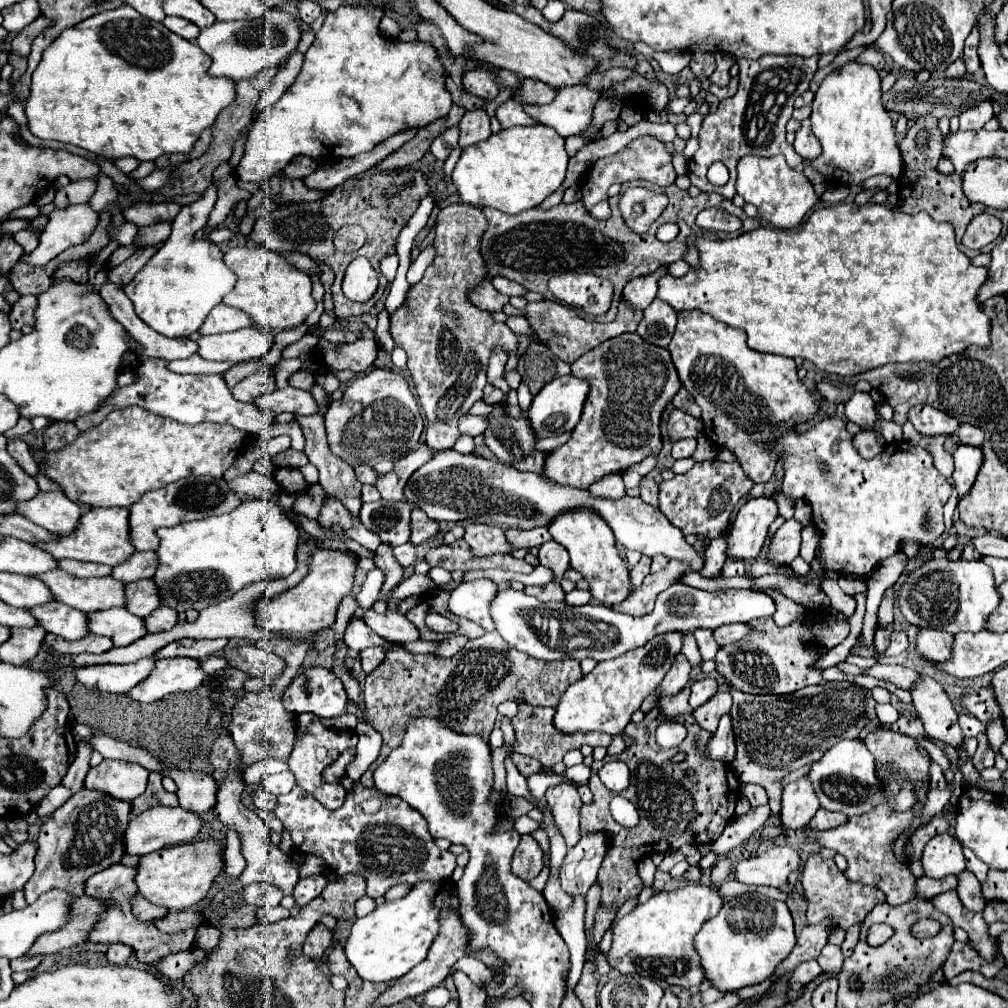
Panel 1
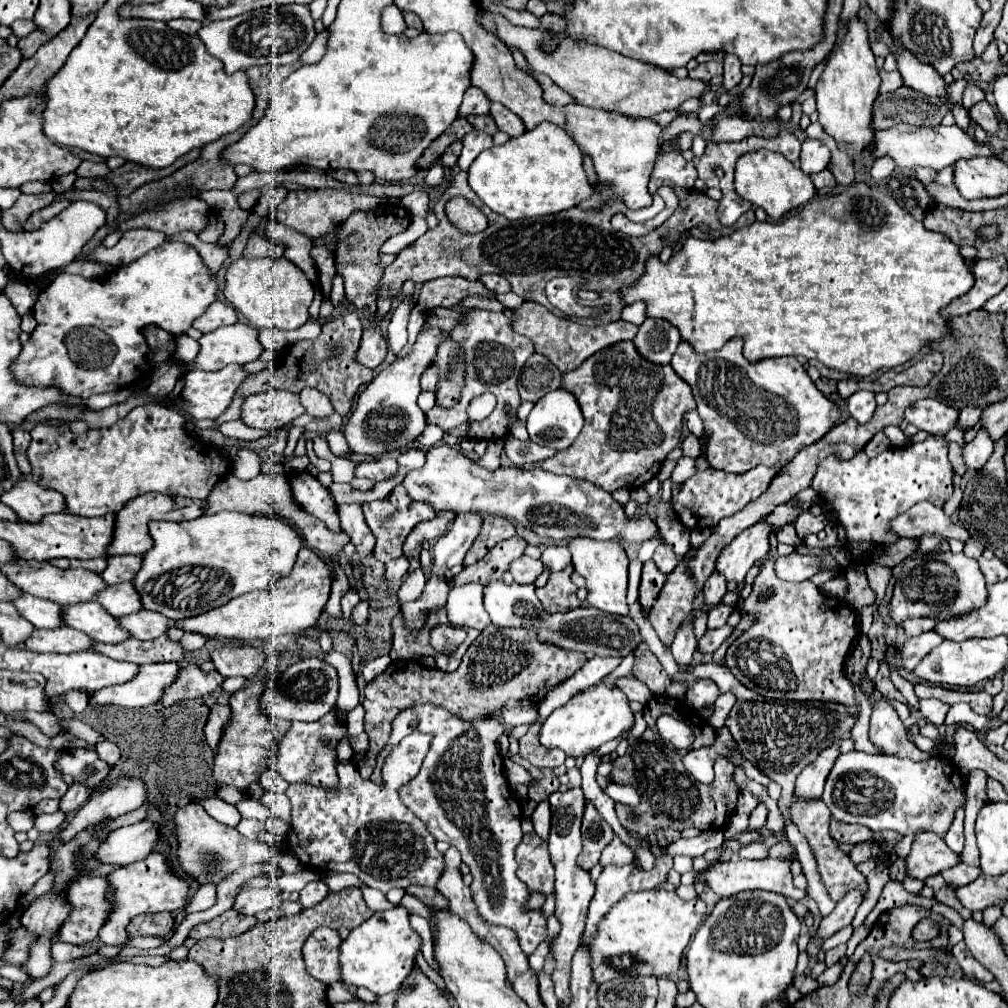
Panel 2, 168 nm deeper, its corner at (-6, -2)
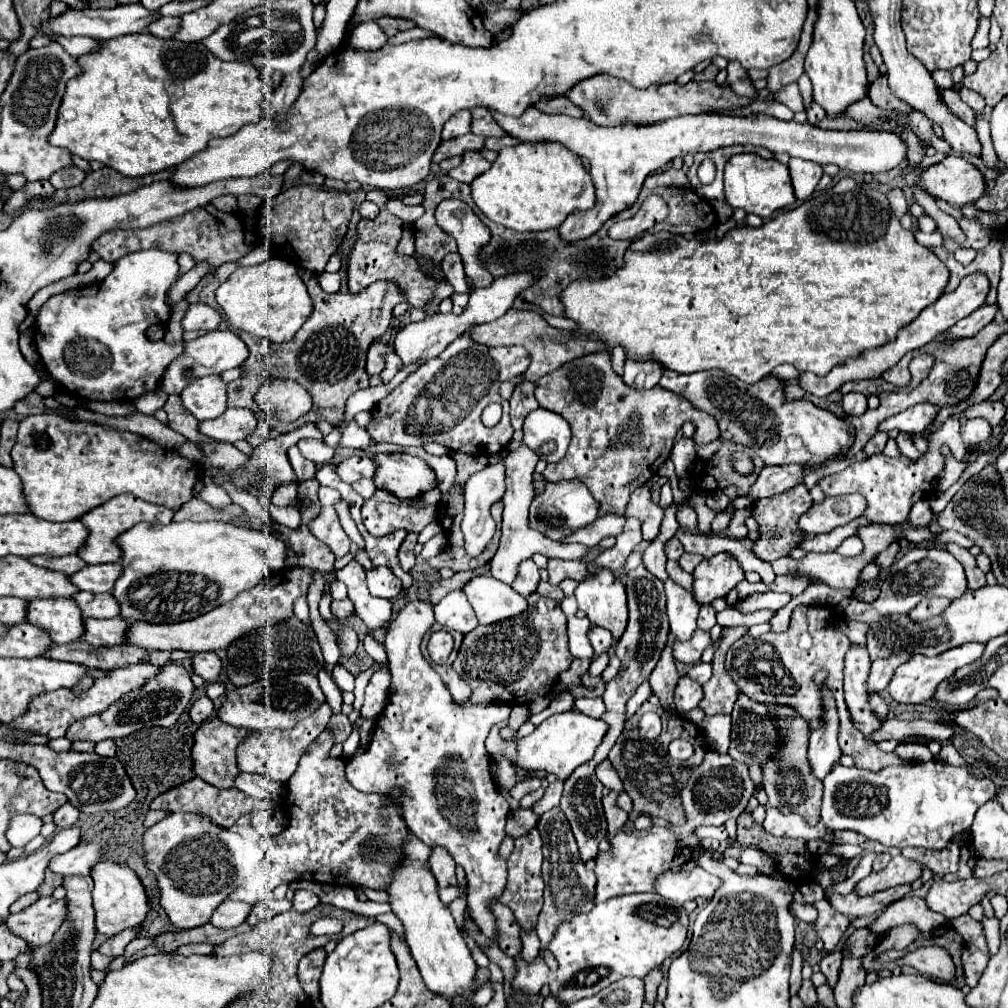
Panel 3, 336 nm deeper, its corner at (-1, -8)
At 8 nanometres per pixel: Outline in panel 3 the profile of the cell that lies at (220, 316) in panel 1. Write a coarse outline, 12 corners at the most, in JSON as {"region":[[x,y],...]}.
{"region":[[191,304],[183,330],[217,330],[221,314],[205,304]]}

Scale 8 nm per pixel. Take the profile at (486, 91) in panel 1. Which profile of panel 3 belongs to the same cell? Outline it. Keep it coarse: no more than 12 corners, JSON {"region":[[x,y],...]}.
{"region":[[459,110],[443,126],[441,138],[449,140],[471,132],[471,110]]}

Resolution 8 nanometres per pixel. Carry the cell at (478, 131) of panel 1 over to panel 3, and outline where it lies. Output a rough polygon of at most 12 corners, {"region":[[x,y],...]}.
{"region":[[477,150],[463,154],[448,175],[469,184],[491,168]]}

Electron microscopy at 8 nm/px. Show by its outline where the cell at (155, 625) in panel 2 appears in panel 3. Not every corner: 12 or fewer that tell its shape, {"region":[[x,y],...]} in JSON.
{"region":[[85,618],[83,640],[93,646],[125,644],[129,620]]}

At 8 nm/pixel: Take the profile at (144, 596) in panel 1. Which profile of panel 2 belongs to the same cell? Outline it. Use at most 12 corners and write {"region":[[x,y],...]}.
{"region":[[128,584],[106,586],[96,600],[116,618],[142,610]]}

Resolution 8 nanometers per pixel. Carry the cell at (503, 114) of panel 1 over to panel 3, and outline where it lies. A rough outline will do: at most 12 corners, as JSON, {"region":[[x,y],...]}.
{"region":[[477,106],[471,132],[481,138],[503,138],[505,130],[489,110]]}

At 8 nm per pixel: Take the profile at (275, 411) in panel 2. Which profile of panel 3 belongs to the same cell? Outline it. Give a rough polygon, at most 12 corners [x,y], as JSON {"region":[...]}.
{"region":[[227,408],[215,420],[199,422],[213,440],[245,440],[257,426],[253,410]]}

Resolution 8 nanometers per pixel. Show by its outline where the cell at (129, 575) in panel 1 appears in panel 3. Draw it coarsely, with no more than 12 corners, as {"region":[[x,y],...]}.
{"region":[[121,564],[85,566],[71,576],[79,590],[111,592]]}

